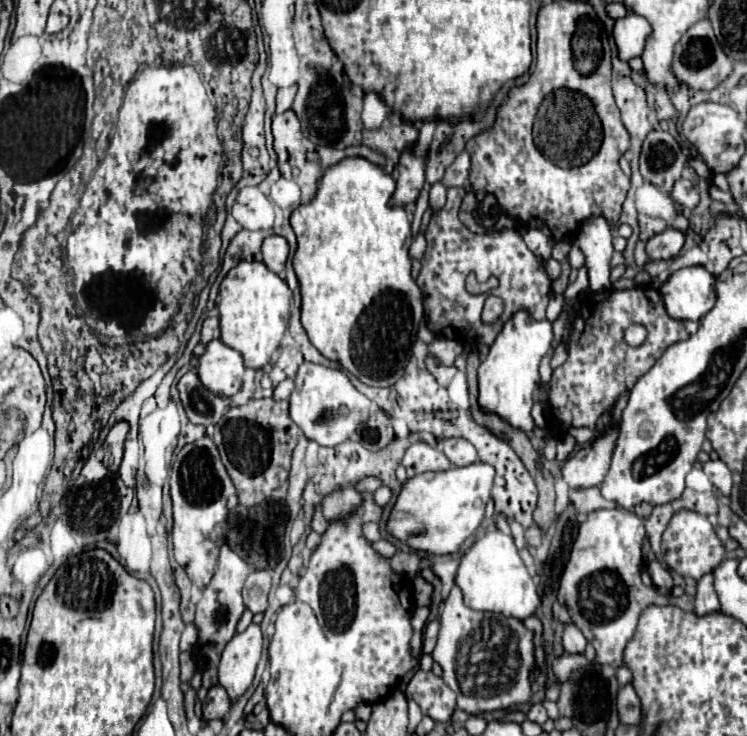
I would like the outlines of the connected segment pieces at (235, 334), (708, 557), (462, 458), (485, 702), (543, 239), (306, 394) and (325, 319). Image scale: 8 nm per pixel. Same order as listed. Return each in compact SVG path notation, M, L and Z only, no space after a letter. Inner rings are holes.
M241 260L233 266L219 286L219 322L221 340L245 356L247 368L263 368L271 362L289 324L289 306L293 292L287 282L271 272L265 262Z
M689 510L677 512L673 516L667 530L663 532L661 548L663 548L663 558L669 568L677 570L681 576L691 576L695 580L699 580L705 572L711 572L725 558L725 548L721 540L717 540L709 518L697 512L689 512Z
M445 438L441 440L441 450L453 466L465 466L475 460L475 446L465 438Z
M459 586L443 602L439 640L433 660L443 668L443 682L457 694L457 706L465 712L493 712L519 706L531 700L529 670L533 658L535 634L517 618L479 612L463 604Z
M525 228L525 230L521 230L521 234L523 234L523 240L525 240L527 248L535 256L541 256L541 260L549 260L551 258L553 242L549 240L549 236L545 236L539 228Z
M303 362L299 366L295 376L295 390L289 402L293 422L303 430L309 440L315 440L321 446L337 446L345 442L355 432L357 424L361 424L365 416L369 416L371 408L371 400L353 386L345 370L313 362Z
M349 156L329 166L319 180L313 200L291 214L291 226L299 244L293 266L301 282L303 328L323 356L339 360L347 372L369 386L393 386L403 376L423 318L421 290L411 276L411 222L403 206L391 204L393 192L395 178L391 174L363 156Z

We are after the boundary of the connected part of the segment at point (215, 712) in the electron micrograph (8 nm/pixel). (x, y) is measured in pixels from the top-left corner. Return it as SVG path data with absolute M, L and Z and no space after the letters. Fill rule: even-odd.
M213 686L207 694L207 698L203 700L203 718L209 720L223 720L229 714L229 706L231 706L231 698L227 696L227 692L221 686Z

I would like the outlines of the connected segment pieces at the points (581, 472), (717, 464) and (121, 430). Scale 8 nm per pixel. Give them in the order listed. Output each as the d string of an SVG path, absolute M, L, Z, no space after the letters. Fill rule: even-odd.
M607 430L599 438L595 438L589 448L579 450L565 462L561 472L569 488L573 490L593 488L603 482L611 464L615 440L617 440L617 430Z
M709 460L707 464L703 464L703 472L709 476L709 480L713 482L713 486L721 494L729 496L729 492L731 492L731 470L727 468L725 462L721 462L721 460Z
M119 420L111 432L107 434L105 438L105 458L103 458L103 464L111 470L111 472L117 472L119 470L119 464L121 464L121 456L123 456L123 442L125 442L125 436L129 432L129 424L125 420Z

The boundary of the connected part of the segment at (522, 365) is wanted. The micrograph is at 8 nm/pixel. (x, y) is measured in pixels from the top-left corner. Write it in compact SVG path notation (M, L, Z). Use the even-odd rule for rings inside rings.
M517 310L501 328L489 348L487 358L479 366L479 400L481 408L505 416L515 428L531 432L535 422L531 418L533 390L539 382L539 364L553 342L553 328L549 320L535 320L527 310Z

